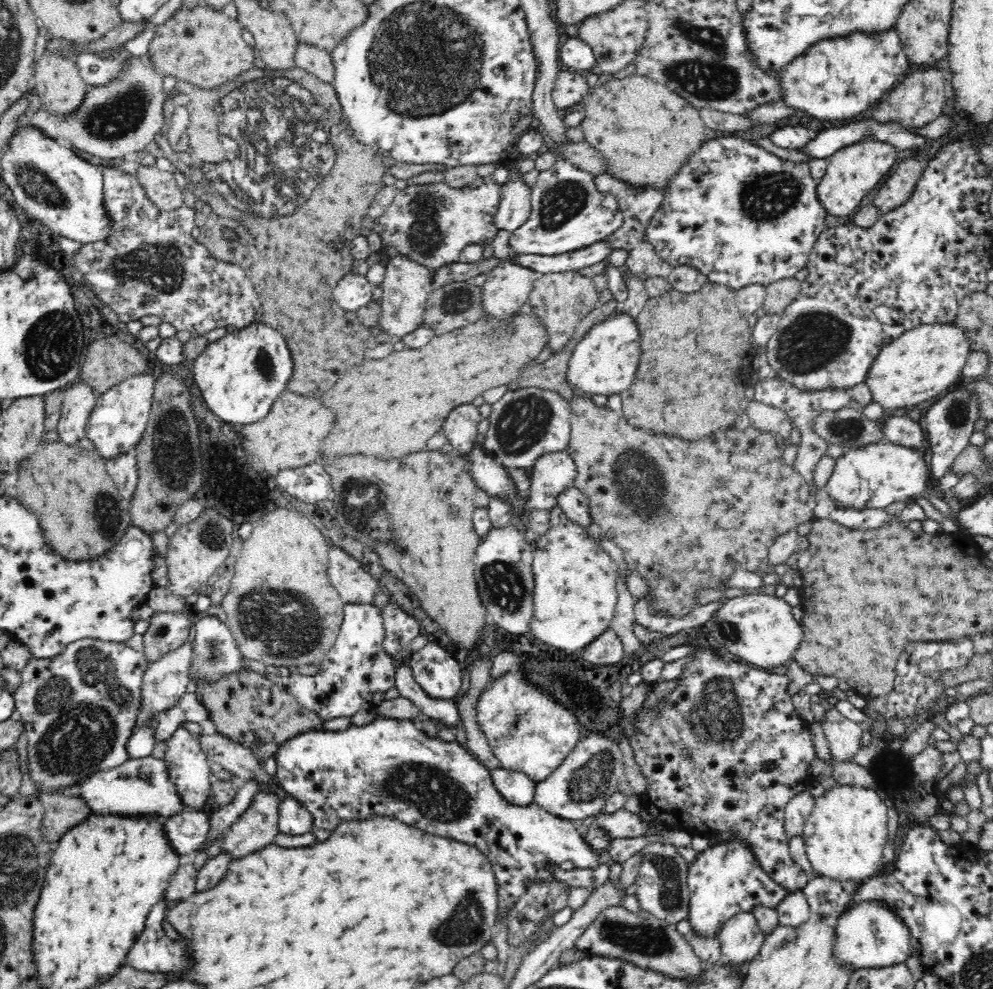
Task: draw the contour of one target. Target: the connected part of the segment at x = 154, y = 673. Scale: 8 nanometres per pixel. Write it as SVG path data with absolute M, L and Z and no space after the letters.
M190 642L171 650L161 656L157 661L152 661L143 674L142 704L143 708L150 707L154 713L172 708L182 696L183 692L191 689L189 670L192 662L193 650Z

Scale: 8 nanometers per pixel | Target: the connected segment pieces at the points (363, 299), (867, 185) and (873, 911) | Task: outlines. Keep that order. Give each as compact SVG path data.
M348 273L334 287L333 302L344 313L355 313L372 300L372 285L364 275Z
M860 141L845 146L827 158L828 164L824 178L818 183L817 193L824 209L834 216L846 216L858 208L864 196L874 190L882 176L886 176L898 160L898 151L894 145L882 141Z
M882 899L854 903L842 917L835 920L835 924L837 926L835 956L854 970L905 964L913 954L908 924Z

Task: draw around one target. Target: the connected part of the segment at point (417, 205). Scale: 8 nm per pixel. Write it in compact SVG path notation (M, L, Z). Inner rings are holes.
M492 176L479 177L470 185L460 188L451 187L444 182L406 185L405 188L398 189L384 213L373 220L373 231L380 236L382 248L377 252L371 252L370 257L374 258L374 262L379 260L386 265L392 258L403 256L412 262L418 262L432 272L440 270L442 266L461 262L468 246L480 245L484 249L492 245L494 236L498 232L492 219L498 206L500 189L501 185L496 183Z

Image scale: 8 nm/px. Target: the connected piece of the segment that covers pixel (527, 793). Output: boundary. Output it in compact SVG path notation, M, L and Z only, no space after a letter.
M495 768L491 772L495 789L512 805L524 806L533 802L535 781L517 770Z

